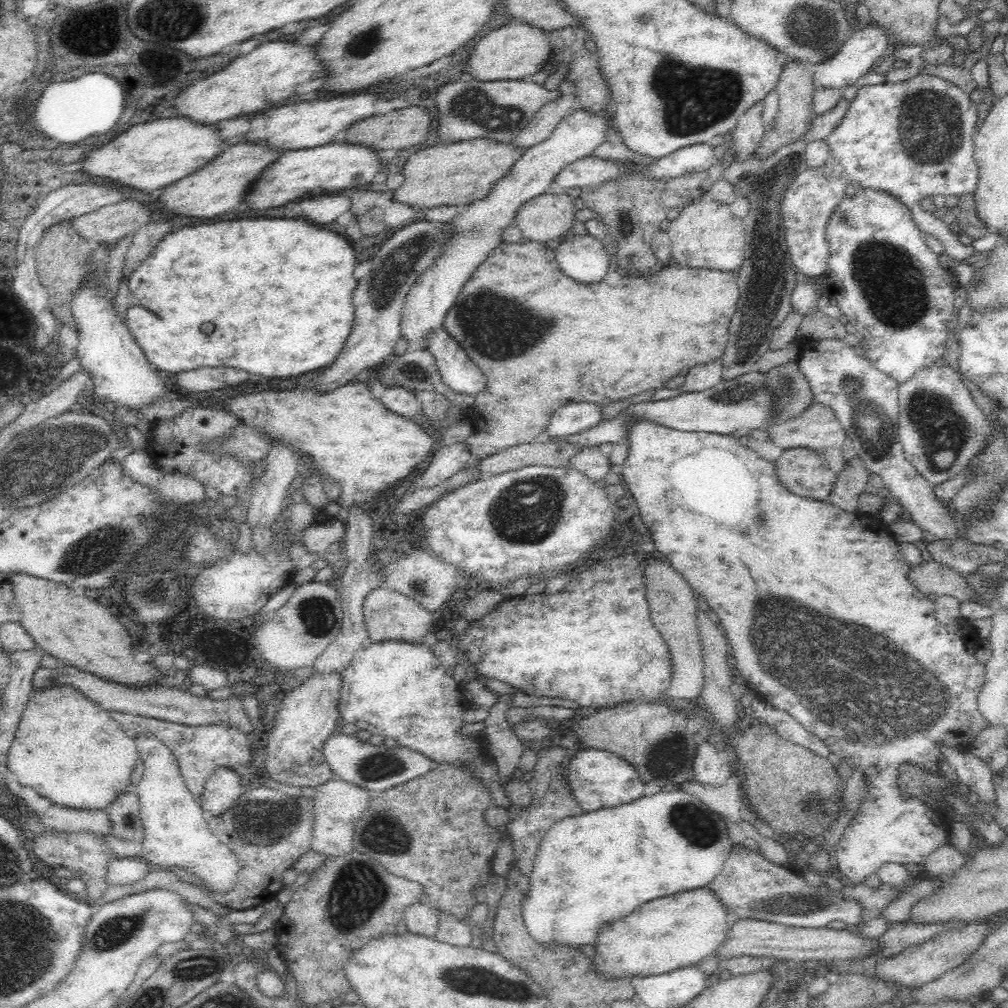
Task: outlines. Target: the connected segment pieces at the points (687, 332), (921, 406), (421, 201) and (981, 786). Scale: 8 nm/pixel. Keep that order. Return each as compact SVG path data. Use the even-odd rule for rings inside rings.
M525 237L514 243L502 241L491 253L488 253L486 260L474 269L474 274L462 286L454 306L450 307L443 322L443 328L454 337L454 340L466 351L468 358L486 377L486 388L475 397L474 403L476 412L478 412L478 416L474 420L474 428L478 428L478 430L474 430L474 434L465 439L469 452L473 457L481 459L502 452L511 446L532 443L538 432L544 430L545 426L548 425L550 414L568 402L598 402L607 405L610 402L628 398L628 396L636 396L636 394L650 390L650 388L660 388L673 376L685 376L693 366L703 365L722 357L729 341L729 324L736 310L739 293L738 278L734 276L733 271L694 269L680 267L672 263L659 266L654 273L640 276L624 272L622 280L614 285L614 288L606 281L586 286L586 284L578 284L572 278L564 276L558 268L555 251L547 249L542 242ZM484 296L492 296L492 306L482 306Z
M944 362L921 368L908 382L898 384L897 393L899 398L897 432L906 460L934 487L962 473L969 462L985 449L991 434L996 432L992 422L984 418L982 410L970 398L970 391L962 383L958 373Z
M476 139L474 142L454 142L446 146L432 146L416 152L404 166L406 182L392 194L394 202L402 202L413 208L437 208L438 206L470 205L490 194L492 186L505 178L512 166L525 154L506 142L492 139Z
M940 745L939 749L951 767L953 778L976 792L981 802L993 805L995 790L992 765L989 761L984 761L969 753L968 750L960 748Z

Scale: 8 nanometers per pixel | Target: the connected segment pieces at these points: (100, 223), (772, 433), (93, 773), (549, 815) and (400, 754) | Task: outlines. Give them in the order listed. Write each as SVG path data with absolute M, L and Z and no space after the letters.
M132 199L108 204L99 210L70 219L76 233L89 242L92 250L100 243L116 244L150 222L152 210Z
M812 403L797 417L770 426L767 440L783 449L802 447L821 452L834 448L842 451L847 433L830 407Z
M70 685L51 687L32 694L22 712L7 757L8 770L16 775L20 784L31 786L52 804L72 807L76 810L97 808L106 811L110 802L120 792L131 788L130 774L138 762L139 755L135 740L118 726L109 711L105 711L86 698L82 691Z
M560 746L540 749L536 754L538 762L533 771L525 777L530 787L532 800L527 807L522 808L511 821L503 828L513 840L514 865L527 877L533 871L533 862L537 855L537 849L547 830L562 818L570 816L575 811L576 802L570 793L570 785L564 777L565 767L573 758L572 746L560 748Z
M332 733L324 741L323 753L336 778L364 787L372 794L421 777L437 767L434 761L427 760L424 754L416 750L402 746L387 748L383 744L374 745L368 740L361 742L355 734Z

